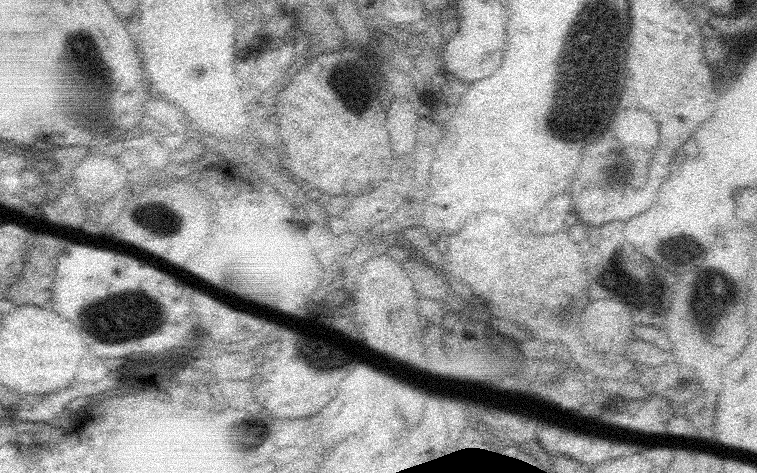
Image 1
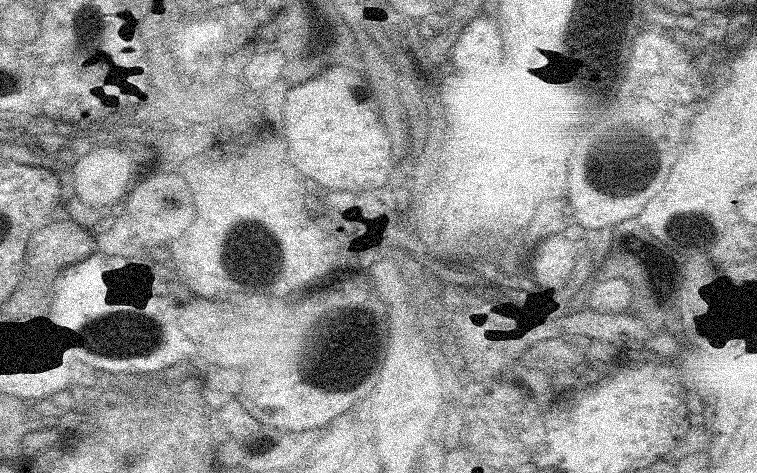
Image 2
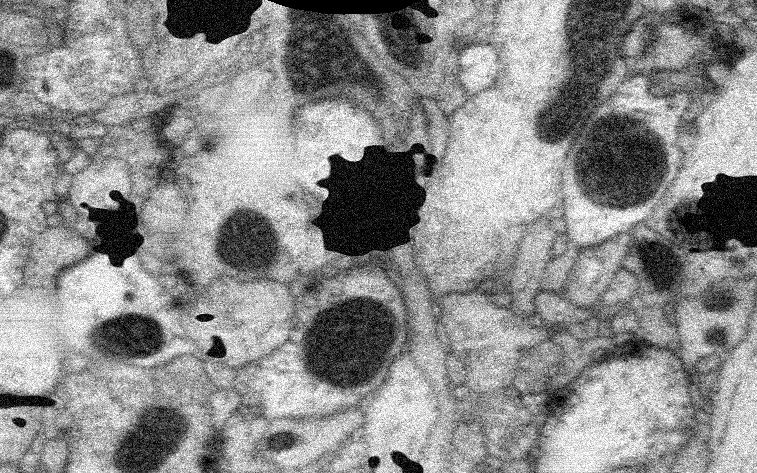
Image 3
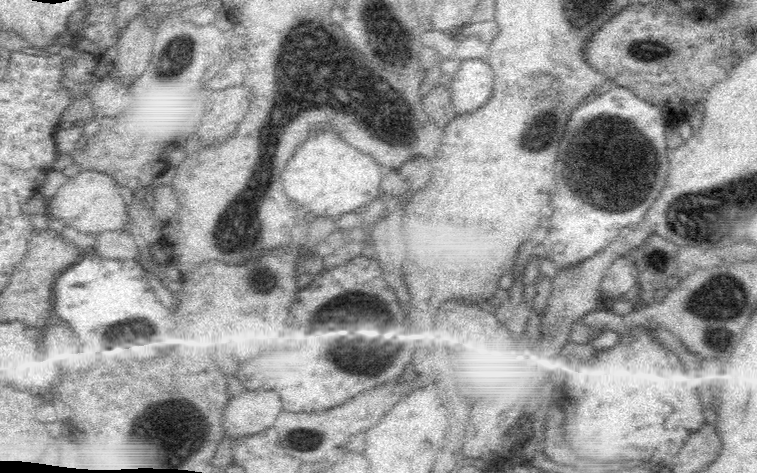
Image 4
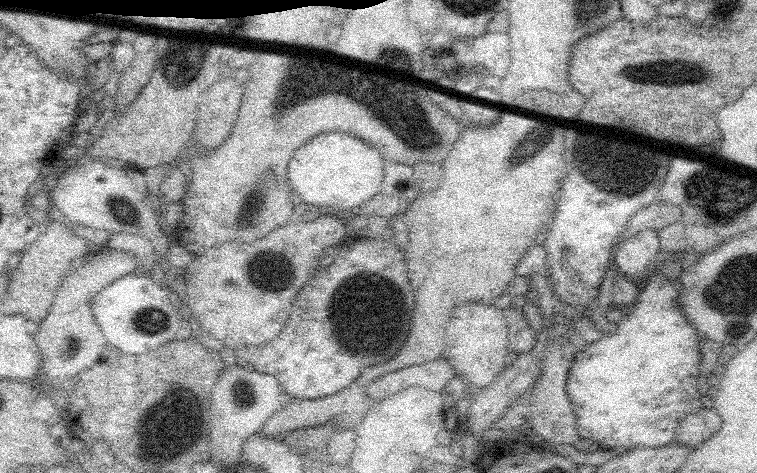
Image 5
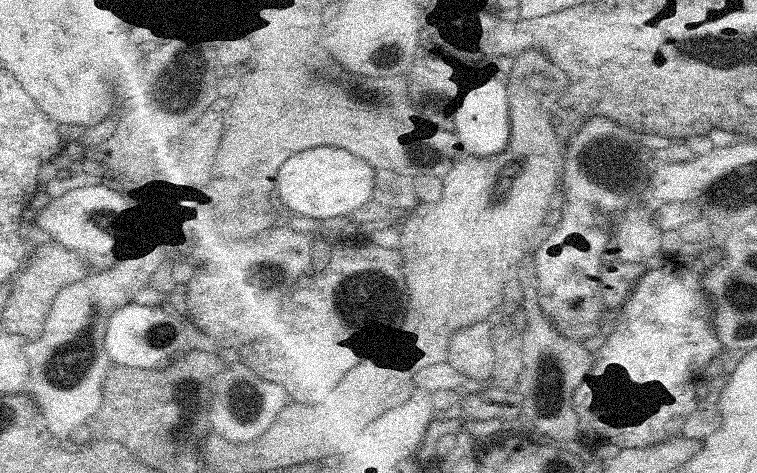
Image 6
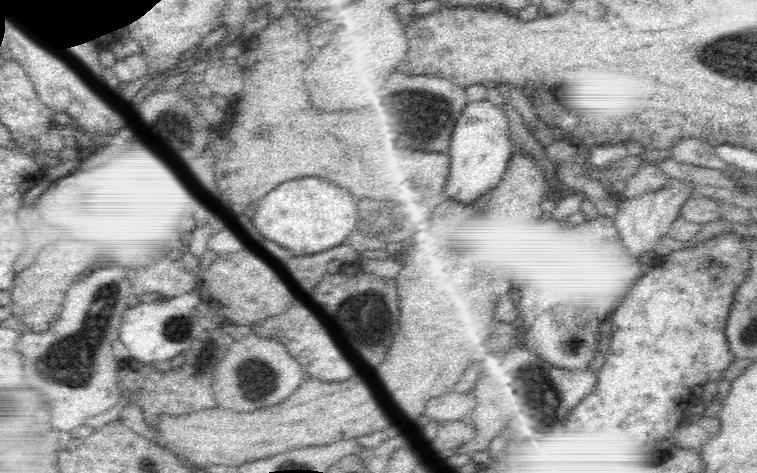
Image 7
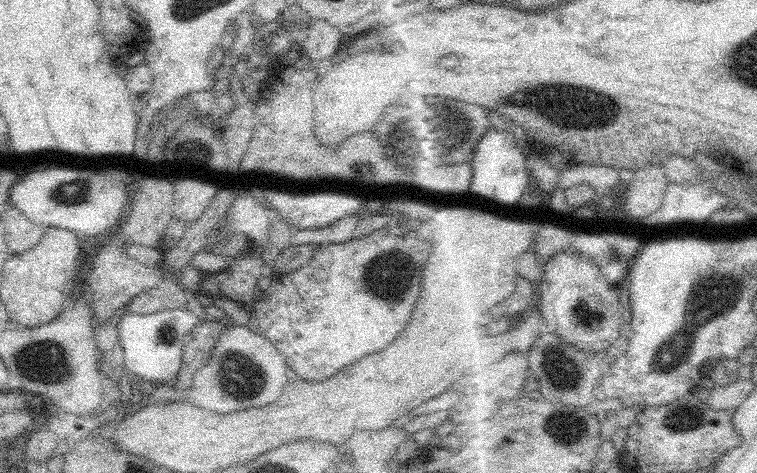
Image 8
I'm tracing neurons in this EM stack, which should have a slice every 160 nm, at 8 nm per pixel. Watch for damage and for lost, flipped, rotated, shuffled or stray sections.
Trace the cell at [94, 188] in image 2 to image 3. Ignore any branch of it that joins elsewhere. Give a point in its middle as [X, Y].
[100, 192]

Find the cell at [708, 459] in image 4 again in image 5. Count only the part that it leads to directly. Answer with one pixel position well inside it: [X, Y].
[695, 429]

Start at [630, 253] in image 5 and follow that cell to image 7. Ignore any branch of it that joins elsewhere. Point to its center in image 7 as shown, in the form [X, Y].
[643, 219]

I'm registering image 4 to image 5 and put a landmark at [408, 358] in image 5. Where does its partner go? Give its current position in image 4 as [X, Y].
[413, 366]

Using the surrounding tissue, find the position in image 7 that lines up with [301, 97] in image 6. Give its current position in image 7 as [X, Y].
[291, 124]

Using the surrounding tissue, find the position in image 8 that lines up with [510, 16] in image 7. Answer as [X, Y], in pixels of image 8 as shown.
[516, 21]

